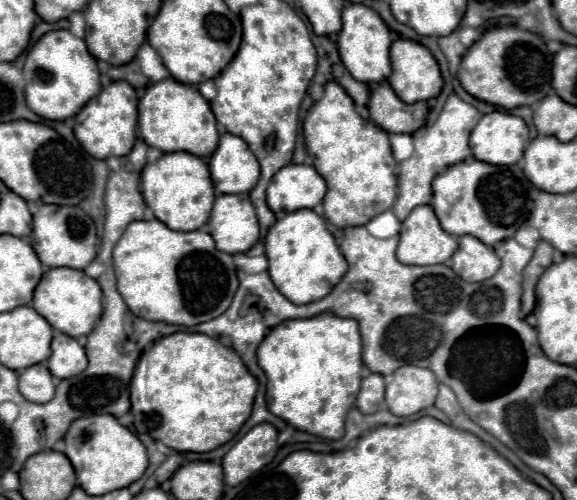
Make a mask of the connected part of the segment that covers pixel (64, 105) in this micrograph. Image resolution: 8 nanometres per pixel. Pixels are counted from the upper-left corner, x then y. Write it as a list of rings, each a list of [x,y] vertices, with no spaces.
[[[54,30],[44,34],[28,52],[26,64],[24,64],[24,80],[26,80],[26,100],[28,108],[36,112],[38,116],[46,120],[66,120],[70,116],[76,116],[80,108],[92,100],[100,92],[100,72],[96,66],[96,60],[92,60],[90,52],[86,50],[86,44],[82,38],[72,36],[68,30]]]

